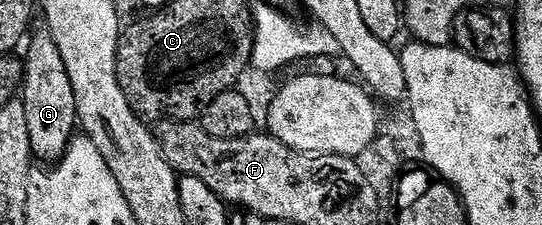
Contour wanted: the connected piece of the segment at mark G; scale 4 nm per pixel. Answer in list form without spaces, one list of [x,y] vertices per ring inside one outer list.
[[[47,28],[38,30],[27,43],[28,55],[23,55],[22,58],[22,101],[26,108],[26,124],[30,131],[33,159],[40,164],[55,164],[63,160],[64,153],[71,147],[77,133],[76,101],[74,88],[70,84],[70,72],[66,72],[66,63],[62,61],[62,52],[58,52],[58,44],[54,44],[54,36]]]

